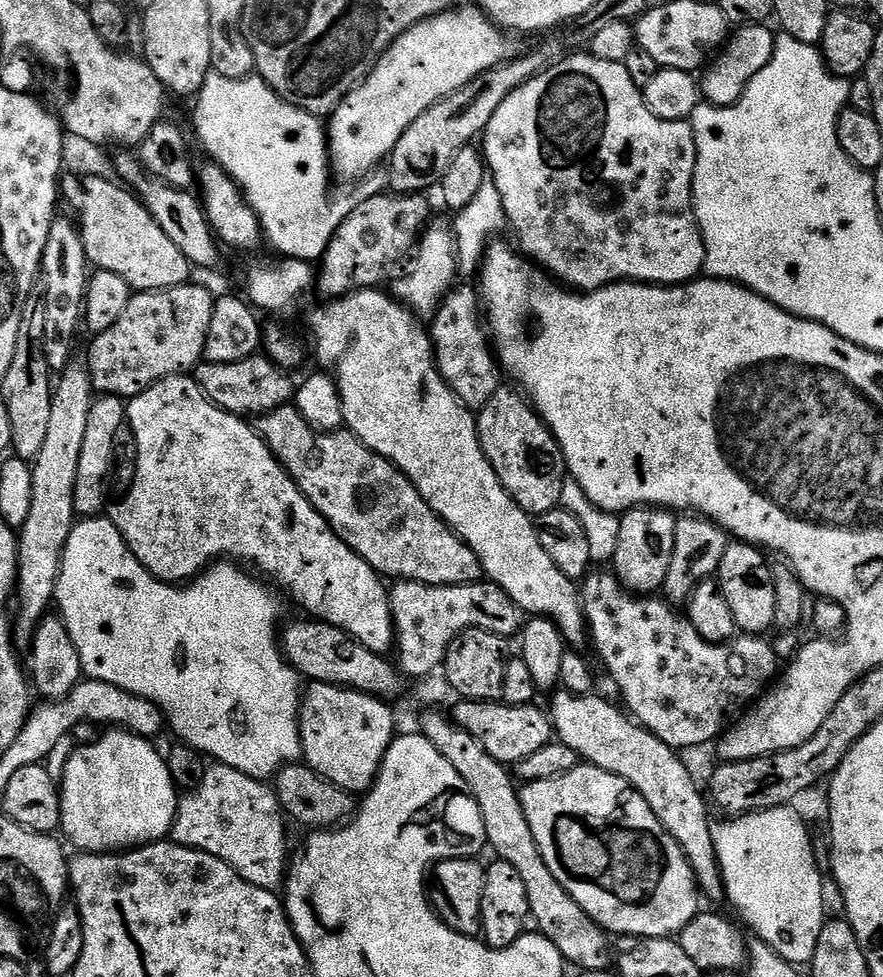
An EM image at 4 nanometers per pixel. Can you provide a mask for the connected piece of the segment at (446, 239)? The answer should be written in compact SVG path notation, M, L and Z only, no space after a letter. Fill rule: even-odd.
M433 219L428 227L424 229L410 259L407 261L408 269L393 282L390 292L395 299L399 300L405 308L412 309L421 318L431 318L436 315L436 309L444 301L444 296L458 280L458 265L456 263L457 233L452 233L452 228L444 220Z

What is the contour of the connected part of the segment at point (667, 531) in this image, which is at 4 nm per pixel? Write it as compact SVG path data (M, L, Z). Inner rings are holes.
M655 506L629 508L620 516L618 550L614 550L610 564L625 588L640 594L656 594L663 589L666 570L670 570L670 558L674 555L676 522L677 517L669 509Z

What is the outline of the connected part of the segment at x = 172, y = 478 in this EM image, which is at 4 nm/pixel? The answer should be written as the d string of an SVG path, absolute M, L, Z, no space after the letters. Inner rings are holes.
M181 374L167 376L164 380L147 388L142 394L131 397L126 404L126 424L129 429L132 427L132 436L136 439L136 477L133 478L132 489L125 494L124 500L118 501L116 505L113 503L107 509L106 516L116 527L118 534L122 534L122 538L128 549L134 554L134 558L138 558L138 562L142 562L142 566L149 574L157 576L166 584L176 586L181 582L195 580L205 568L217 563L221 558L231 558L233 561L243 562L245 565L253 564L253 566L248 566L253 569L261 568L265 572L265 574L263 573L265 577L273 576L308 611L305 613L309 617L321 620L323 624L341 628L344 632L349 632L357 642L372 652L388 654L393 651L394 629L392 627L392 598L389 585L385 583L380 573L375 572L359 554L350 550L350 546L346 546L346 542L342 542L342 538L338 538L338 534L334 534L332 527L324 521L324 515L304 497L300 487L292 481L288 471L276 461L276 456L268 449L266 441L261 438L259 432L247 419L214 406L204 397L204 392L196 385L196 381L191 375Z

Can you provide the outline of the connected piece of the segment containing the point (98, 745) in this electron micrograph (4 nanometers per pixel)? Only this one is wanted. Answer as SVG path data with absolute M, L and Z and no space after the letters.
M108 730L92 744L81 744L73 751L72 757L66 762L64 779L58 784L60 789L60 828L68 835L69 841L67 840L67 843L69 845L72 843L80 852L115 852L117 850L131 850L145 844L155 844L163 841L171 833L176 816L178 789L172 780L167 759L152 744L155 743L151 739L135 736L127 730Z

